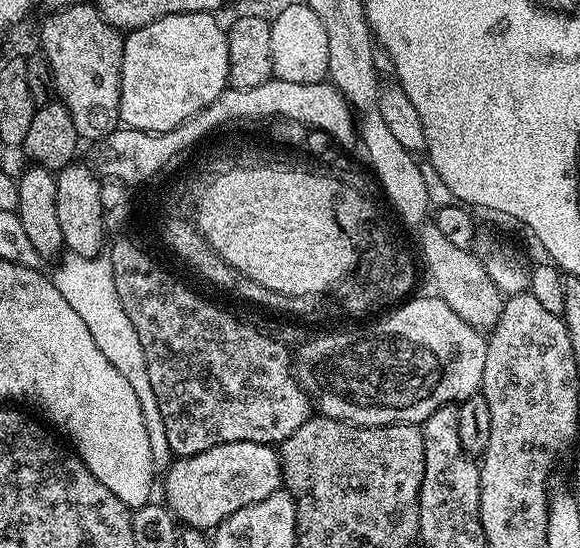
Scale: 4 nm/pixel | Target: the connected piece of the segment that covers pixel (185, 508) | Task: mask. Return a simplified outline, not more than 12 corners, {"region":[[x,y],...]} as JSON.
{"region":[[249,441],[178,457],[166,507],[212,531],[283,484],[278,451]]}

